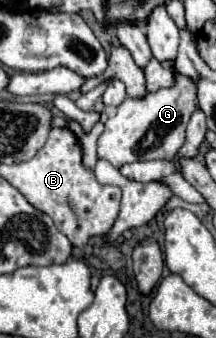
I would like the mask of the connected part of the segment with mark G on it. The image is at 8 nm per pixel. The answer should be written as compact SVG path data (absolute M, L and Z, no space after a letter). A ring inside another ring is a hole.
M174 72L174 86L148 92L144 98L126 98L118 106L98 138L98 158L106 158L116 168L136 160L172 160L186 140L186 126L196 110L200 110L198 82ZM150 132L152 138L148 136ZM146 138L150 138L150 142L144 142Z

